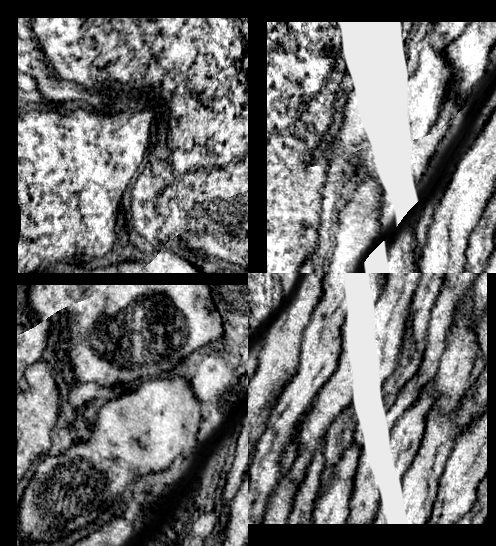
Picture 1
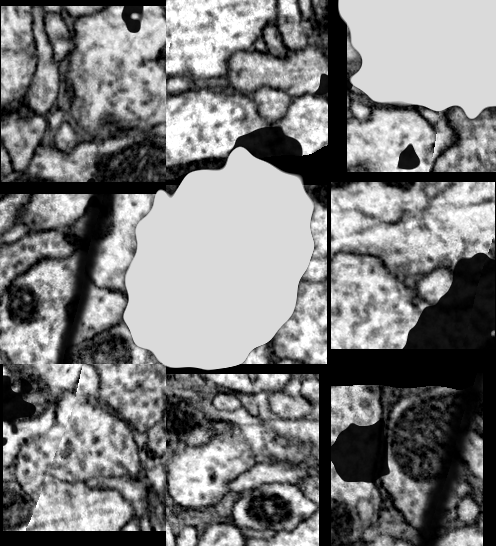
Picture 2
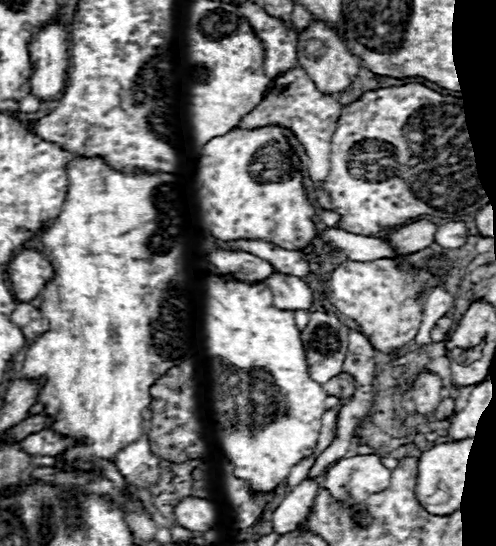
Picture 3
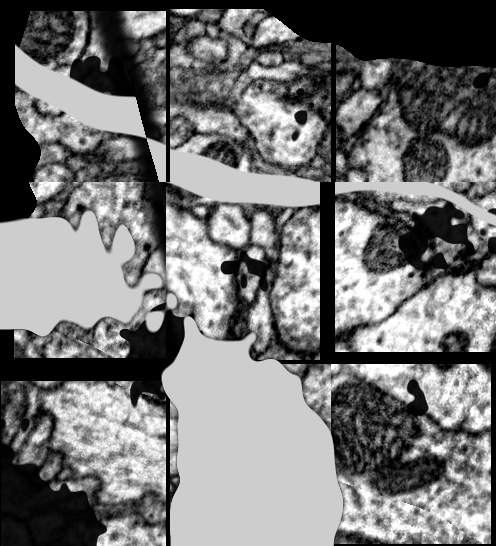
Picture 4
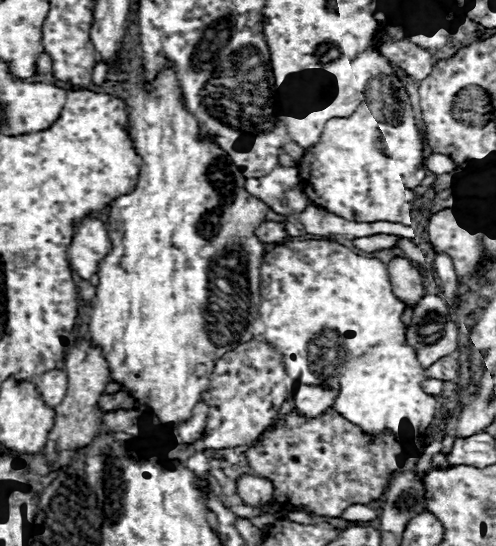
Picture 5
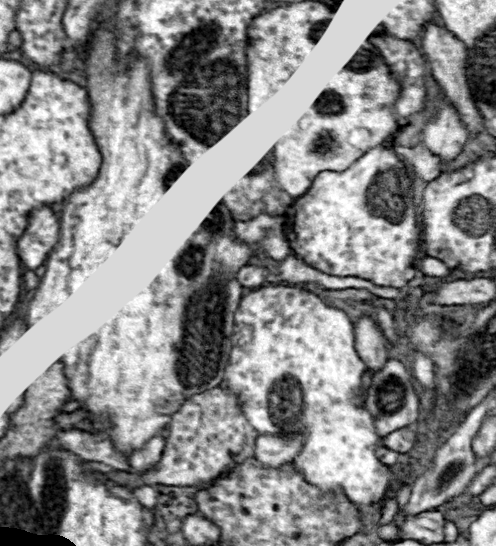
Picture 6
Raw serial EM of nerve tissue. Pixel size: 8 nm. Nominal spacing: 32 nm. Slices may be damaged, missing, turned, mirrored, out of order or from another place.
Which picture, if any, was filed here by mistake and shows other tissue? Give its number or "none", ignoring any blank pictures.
1

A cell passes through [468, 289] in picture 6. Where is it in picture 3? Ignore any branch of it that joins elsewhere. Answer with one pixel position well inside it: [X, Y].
[419, 235]

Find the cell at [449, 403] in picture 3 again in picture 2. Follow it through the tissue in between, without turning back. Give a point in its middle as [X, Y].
[312, 387]

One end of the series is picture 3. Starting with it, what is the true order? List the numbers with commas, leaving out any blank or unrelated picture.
3, 4, 2, 5, 6

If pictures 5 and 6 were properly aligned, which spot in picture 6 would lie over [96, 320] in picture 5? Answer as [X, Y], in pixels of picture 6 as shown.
[34, 311]

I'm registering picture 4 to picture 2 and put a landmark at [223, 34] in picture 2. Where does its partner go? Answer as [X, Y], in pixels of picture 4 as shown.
[111, 462]

